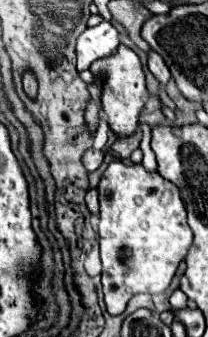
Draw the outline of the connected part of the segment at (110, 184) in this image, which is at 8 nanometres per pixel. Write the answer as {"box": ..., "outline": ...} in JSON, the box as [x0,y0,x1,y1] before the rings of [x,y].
{"box":[98,162,192,316],"outline":[[[110,162],[100,178],[98,196],[104,304],[108,314],[116,316],[134,294],[166,290],[178,264],[184,260],[184,252],[192,244],[192,230],[186,224],[186,208],[178,188],[158,172],[146,172],[142,164],[126,166],[124,162]]]}

